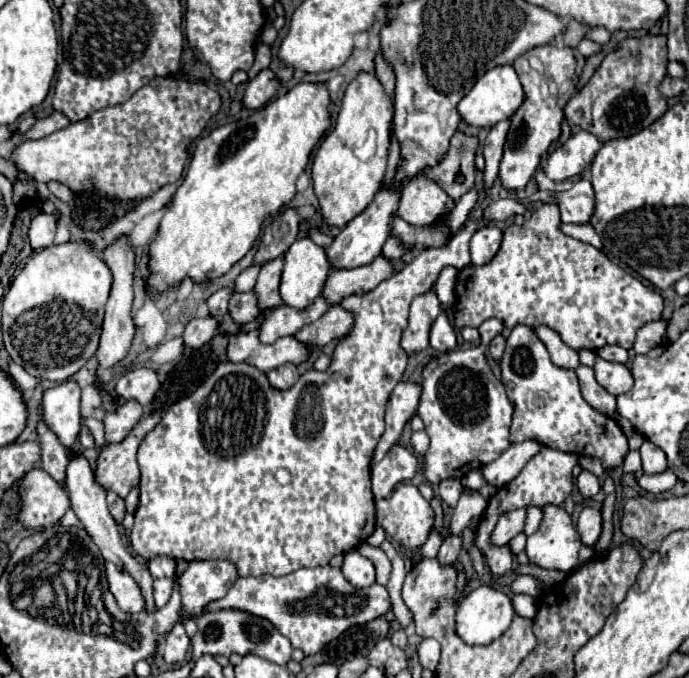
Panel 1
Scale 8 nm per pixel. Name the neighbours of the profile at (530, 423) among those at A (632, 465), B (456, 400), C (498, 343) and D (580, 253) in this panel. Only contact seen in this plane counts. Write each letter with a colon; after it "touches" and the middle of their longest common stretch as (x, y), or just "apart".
A: touches (625, 456)
B: touches (511, 405)
C: touches (503, 350)
D: touches (522, 324)

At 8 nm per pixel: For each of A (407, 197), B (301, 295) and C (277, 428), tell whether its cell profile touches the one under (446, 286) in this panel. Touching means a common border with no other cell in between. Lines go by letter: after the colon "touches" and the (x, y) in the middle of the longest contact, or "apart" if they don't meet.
A: apart
B: apart
C: touches (441, 270)

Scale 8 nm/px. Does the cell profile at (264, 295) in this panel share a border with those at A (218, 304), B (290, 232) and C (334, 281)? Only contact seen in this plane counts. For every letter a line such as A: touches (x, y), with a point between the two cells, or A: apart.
A: apart
B: touches (271, 260)
C: apart

